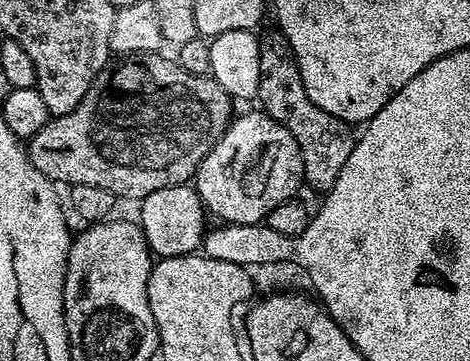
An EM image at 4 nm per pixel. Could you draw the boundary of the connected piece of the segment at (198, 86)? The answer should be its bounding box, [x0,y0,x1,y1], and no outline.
[26,53,233,201]

